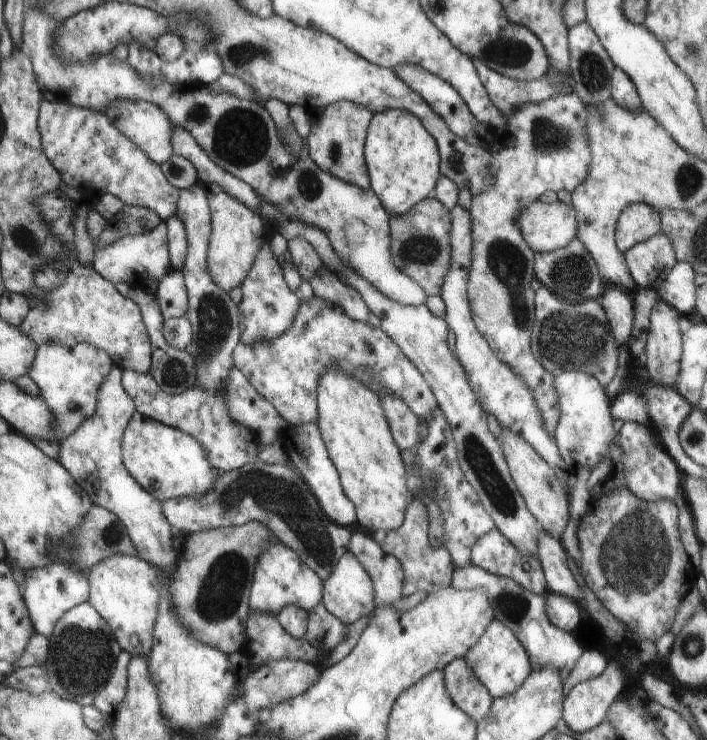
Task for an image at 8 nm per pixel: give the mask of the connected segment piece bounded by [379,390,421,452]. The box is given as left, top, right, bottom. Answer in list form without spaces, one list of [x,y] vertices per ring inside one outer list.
[[[381,390],[381,406],[385,412],[385,418],[389,422],[393,440],[405,452],[411,446],[419,444],[419,424],[421,418],[403,402],[403,398],[397,398],[395,394],[387,394],[387,390]]]

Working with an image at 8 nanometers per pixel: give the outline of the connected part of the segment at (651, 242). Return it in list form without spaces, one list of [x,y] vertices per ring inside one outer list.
[[[661,232],[653,234],[645,242],[625,252],[625,260],[641,290],[651,290],[651,292],[657,292],[661,288],[667,274],[679,262],[675,258],[671,240]]]

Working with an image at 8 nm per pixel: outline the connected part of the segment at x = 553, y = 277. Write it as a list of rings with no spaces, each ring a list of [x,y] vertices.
[[[577,238],[559,250],[537,252],[535,254],[535,278],[541,282],[541,286],[545,286],[547,290],[551,290],[553,294],[557,294],[569,304],[583,304],[583,302],[597,300],[607,294],[607,284],[603,284],[593,256],[585,248],[585,244]]]

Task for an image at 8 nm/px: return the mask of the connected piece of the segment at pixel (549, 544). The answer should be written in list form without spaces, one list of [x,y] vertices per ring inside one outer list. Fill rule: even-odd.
[[[541,532],[537,556],[539,556],[541,568],[545,572],[545,584],[551,594],[561,594],[575,602],[583,602],[581,588],[575,582],[575,578],[565,562],[569,554],[565,552],[565,548],[559,542],[561,542],[561,538],[553,538],[553,536],[547,536],[545,532]]]

